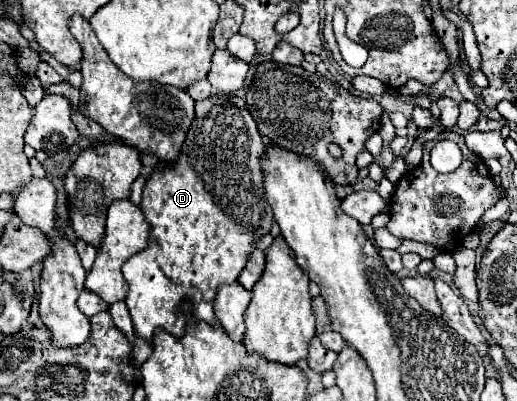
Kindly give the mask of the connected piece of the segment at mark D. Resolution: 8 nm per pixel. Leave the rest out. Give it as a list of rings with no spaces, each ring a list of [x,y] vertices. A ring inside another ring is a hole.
[[[213,93],[209,95],[207,99],[203,101],[195,101],[195,119],[187,131],[187,139],[179,151],[179,157],[175,163],[159,163],[147,177],[145,181],[145,187],[143,187],[143,201],[141,201],[141,211],[147,219],[147,223],[151,225],[151,233],[149,233],[149,243],[143,251],[139,251],[137,255],[133,255],[129,261],[125,261],[125,265],[121,267],[121,273],[129,285],[129,293],[125,297],[125,303],[129,307],[129,313],[131,313],[131,319],[133,319],[133,327],[135,331],[145,337],[147,341],[151,341],[153,337],[153,331],[157,327],[169,331],[171,335],[177,335],[181,337],[183,331],[185,331],[185,317],[183,313],[179,311],[179,305],[187,299],[191,301],[193,305],[193,317],[195,319],[201,319],[201,321],[207,321],[207,323],[215,323],[215,313],[213,313],[213,299],[215,299],[215,289],[223,283],[235,283],[243,265],[247,263],[247,257],[251,253],[251,249],[255,247],[255,243],[265,235],[269,233],[269,227],[273,223],[273,211],[265,199],[265,189],[263,189],[263,171],[261,171],[261,165],[259,165],[259,157],[263,157],[265,153],[265,143],[263,143],[263,137],[259,137],[259,129],[255,125],[255,119],[251,117],[249,109],[247,109],[247,103],[245,103],[245,97],[239,97],[235,93],[231,95],[225,95],[225,93]]]

